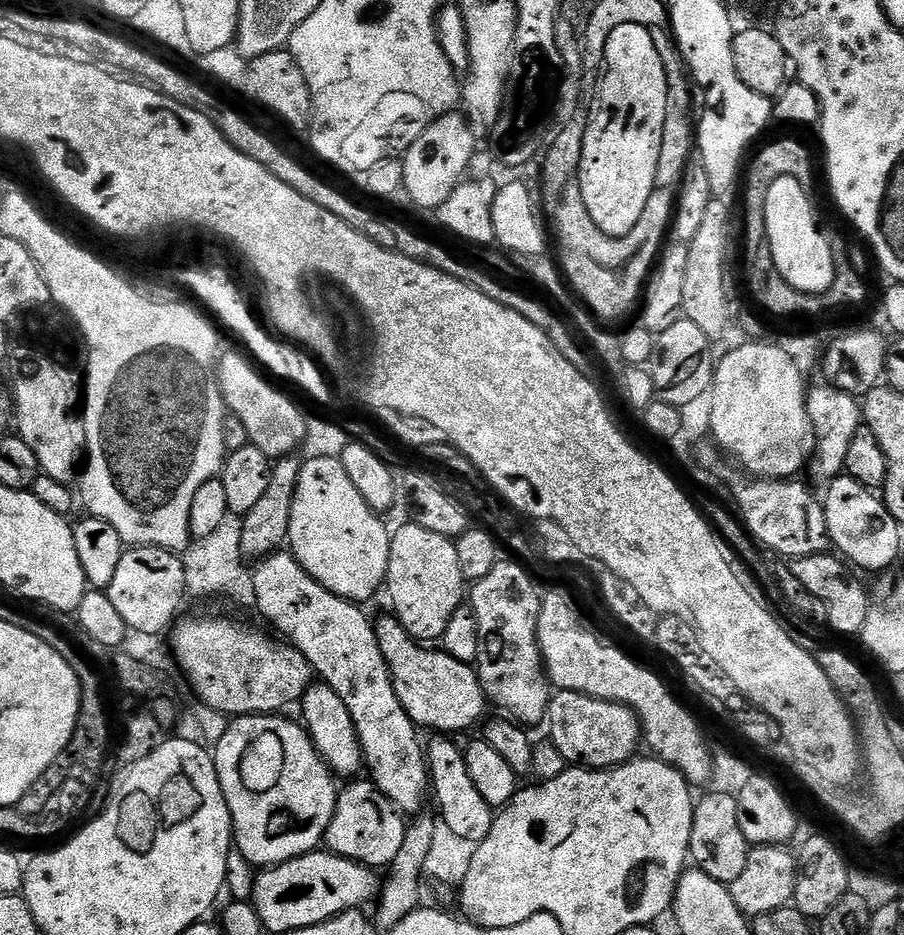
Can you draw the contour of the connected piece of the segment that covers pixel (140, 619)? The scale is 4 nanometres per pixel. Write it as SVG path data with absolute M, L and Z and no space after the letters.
M132 546L122 554L114 582L110 582L106 591L129 630L156 636L159 632L167 633L181 615L180 603L186 599L185 584L184 561L177 553L169 552L167 548Z

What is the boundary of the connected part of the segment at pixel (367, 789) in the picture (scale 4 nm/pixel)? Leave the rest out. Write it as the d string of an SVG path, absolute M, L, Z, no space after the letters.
M371 783L352 784L349 788L339 789L334 818L330 818L328 827L326 848L336 856L344 856L366 868L384 870L394 862L394 858L398 858L398 850L402 850L405 827L405 813L395 808L390 798L376 791Z

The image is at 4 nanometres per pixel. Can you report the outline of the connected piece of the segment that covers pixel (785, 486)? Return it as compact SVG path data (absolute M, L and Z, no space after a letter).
M796 478L748 482L752 484L746 485L740 492L742 523L757 545L763 546L769 553L777 552L787 558L817 555L816 546L806 544L806 514L813 493L800 482Z

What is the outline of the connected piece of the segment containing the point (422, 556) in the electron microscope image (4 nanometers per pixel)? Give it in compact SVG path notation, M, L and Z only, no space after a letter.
M415 522L407 523L391 533L386 593L392 599L391 611L413 640L439 641L450 618L466 600L466 581L458 567L458 550L449 537L434 534L434 530L426 530Z

